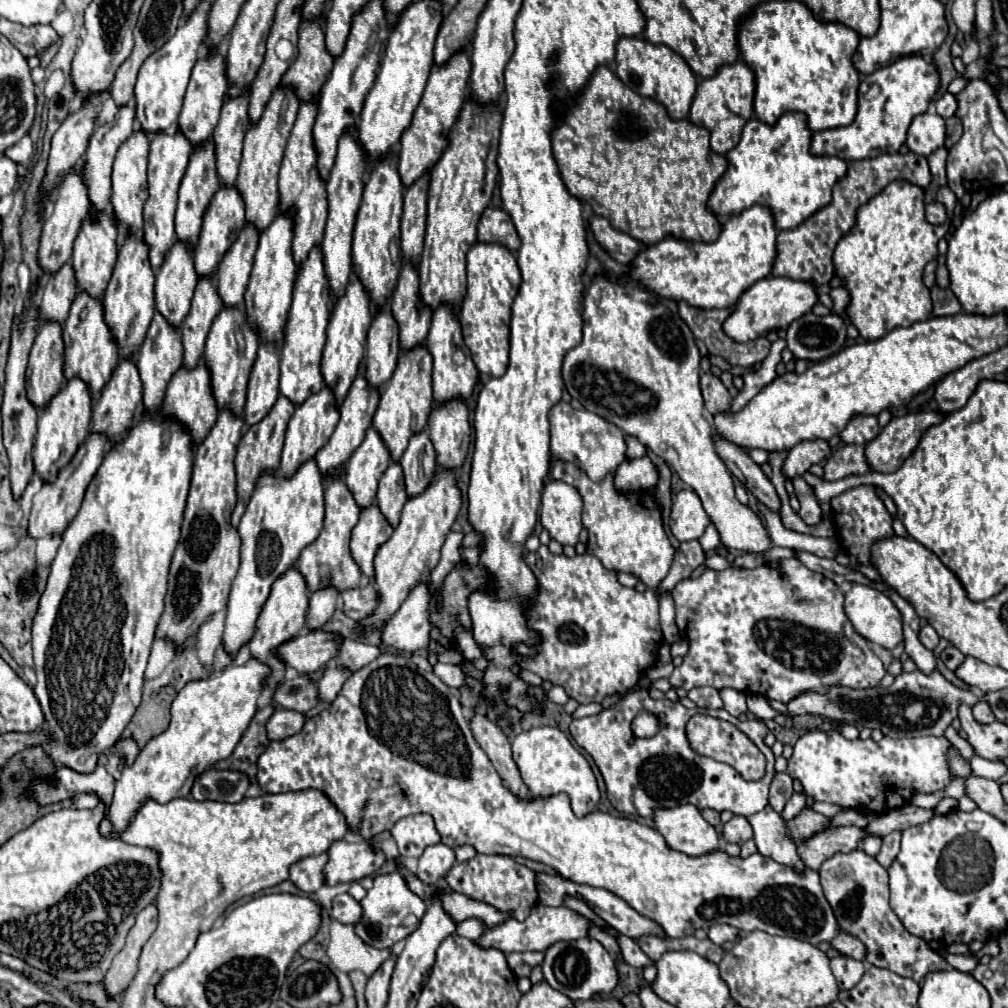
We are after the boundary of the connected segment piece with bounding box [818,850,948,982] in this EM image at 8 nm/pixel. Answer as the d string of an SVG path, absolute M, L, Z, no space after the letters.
M854 850L850 854L836 854L820 866L818 874L824 896L834 910L838 930L864 942L868 964L888 968L890 972L912 978L916 982L922 982L930 972L948 968L944 956L930 950L924 938L910 934L904 924L900 924L898 916L892 912L888 904L888 872L876 862L876 858L864 854L862 850Z

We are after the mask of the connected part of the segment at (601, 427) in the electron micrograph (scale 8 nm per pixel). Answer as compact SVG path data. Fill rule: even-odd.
M558 402L550 414L550 452L558 460L568 460L580 464L584 472L592 480L602 480L610 470L616 470L624 460L626 442L624 432L614 424L608 424L604 418L588 412L588 410L574 410L566 402Z

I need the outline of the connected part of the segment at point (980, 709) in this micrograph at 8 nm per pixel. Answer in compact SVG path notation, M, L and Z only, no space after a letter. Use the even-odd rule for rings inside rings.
M976 704L976 706L972 708L972 714L974 714L974 720L980 722L980 724L992 724L992 722L996 720L996 718L992 716L988 704Z

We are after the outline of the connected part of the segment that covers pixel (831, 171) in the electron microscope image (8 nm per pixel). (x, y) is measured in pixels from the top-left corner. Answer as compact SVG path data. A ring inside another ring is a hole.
M786 112L784 116L778 118L776 124L766 124L760 122L758 118L748 120L738 146L728 152L728 168L724 176L716 182L716 188L708 200L708 208L722 218L740 214L742 210L752 208L754 204L764 204L772 210L778 230L796 228L802 220L806 220L808 216L816 214L820 208L832 202L832 186L838 180L842 180L848 172L846 160L836 156L816 156L810 152L810 144L812 130L808 128L808 118L802 112Z

